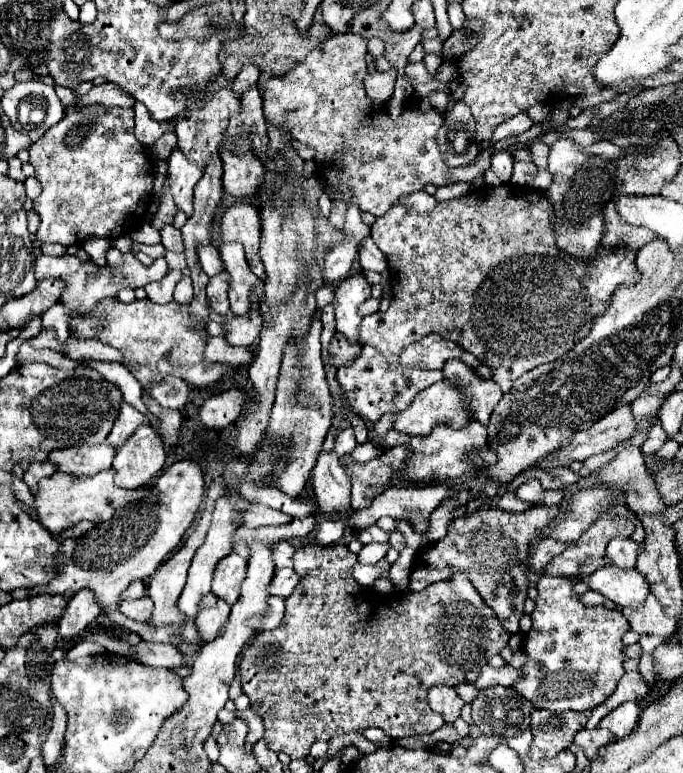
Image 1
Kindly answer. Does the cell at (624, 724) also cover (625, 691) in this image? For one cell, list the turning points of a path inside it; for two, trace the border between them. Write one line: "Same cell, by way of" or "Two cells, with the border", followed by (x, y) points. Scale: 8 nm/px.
Two cells, with the border (598, 727), (599, 723), (611, 711), (613, 711), (613, 709), (619, 707), (619, 705), (622, 705), (627, 701), (636, 701), (638, 704), (640, 704)

